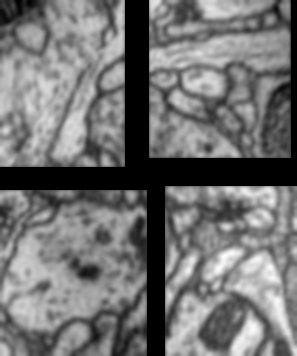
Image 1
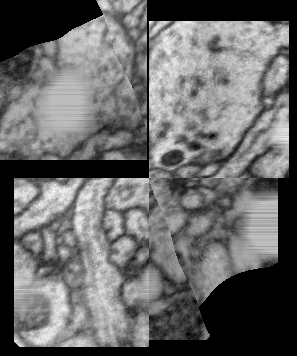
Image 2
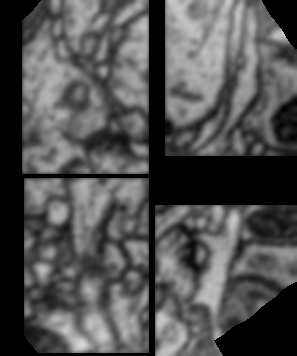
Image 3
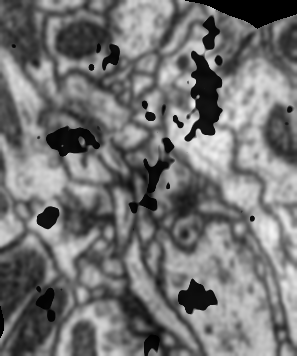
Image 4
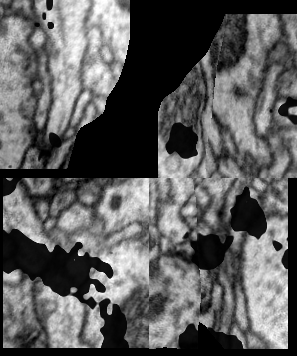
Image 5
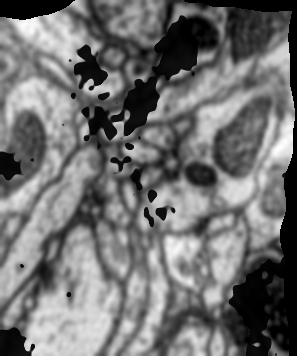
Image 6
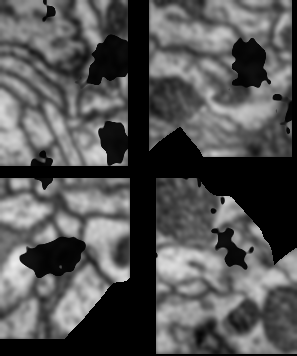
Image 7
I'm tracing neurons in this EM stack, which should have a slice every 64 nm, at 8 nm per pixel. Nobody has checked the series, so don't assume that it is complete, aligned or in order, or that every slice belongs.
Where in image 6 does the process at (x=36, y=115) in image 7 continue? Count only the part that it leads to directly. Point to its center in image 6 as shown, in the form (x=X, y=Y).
(x=114, y=246)

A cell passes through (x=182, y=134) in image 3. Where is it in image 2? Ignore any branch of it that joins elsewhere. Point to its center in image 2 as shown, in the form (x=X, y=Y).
(x=186, y=171)

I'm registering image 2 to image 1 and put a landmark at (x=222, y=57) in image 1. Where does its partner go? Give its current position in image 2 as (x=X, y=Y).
(x=107, y=286)

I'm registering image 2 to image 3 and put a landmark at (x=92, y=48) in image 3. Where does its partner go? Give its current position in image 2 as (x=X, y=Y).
(x=131, y=10)

